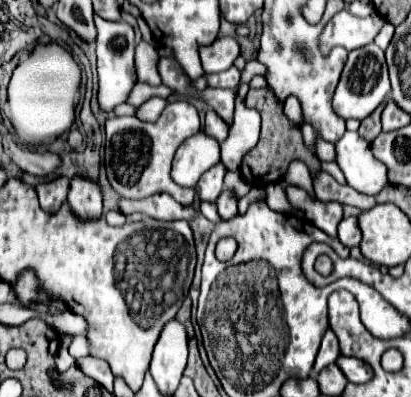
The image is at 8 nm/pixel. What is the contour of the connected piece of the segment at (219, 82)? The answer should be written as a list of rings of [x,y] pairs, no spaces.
[[[233,66],[223,74],[209,74],[207,76],[207,84],[213,88],[229,88],[229,90],[237,90],[241,82],[241,72]]]

